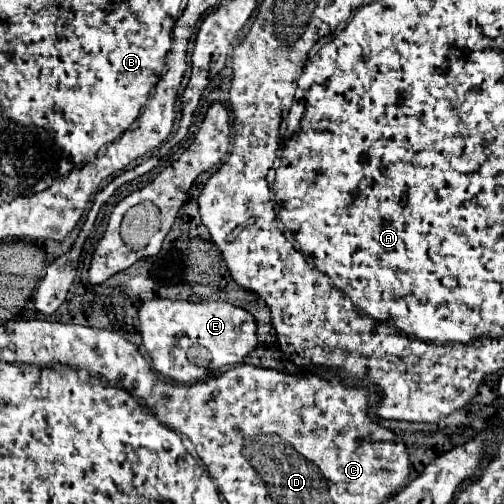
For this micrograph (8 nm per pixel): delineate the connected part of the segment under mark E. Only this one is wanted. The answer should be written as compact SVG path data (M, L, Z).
M149 299L139 307L139 329L153 367L179 383L203 381L221 369L241 363L257 347L255 317L225 301Z

